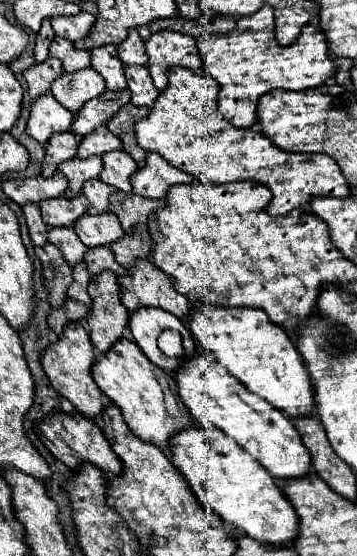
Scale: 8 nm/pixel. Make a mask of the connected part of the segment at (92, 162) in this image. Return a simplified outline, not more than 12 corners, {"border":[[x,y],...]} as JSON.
{"border":[[68,159],[58,165],[68,179],[64,197],[82,193],[86,179],[102,173],[102,159]]}

